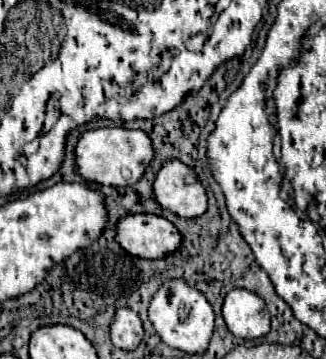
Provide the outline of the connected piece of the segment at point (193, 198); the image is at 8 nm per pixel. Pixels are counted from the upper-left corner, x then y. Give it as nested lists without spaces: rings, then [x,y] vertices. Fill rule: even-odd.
[[[179,159],[169,161],[157,173],[153,193],[161,207],[179,217],[201,217],[207,211],[207,193],[195,169]]]

